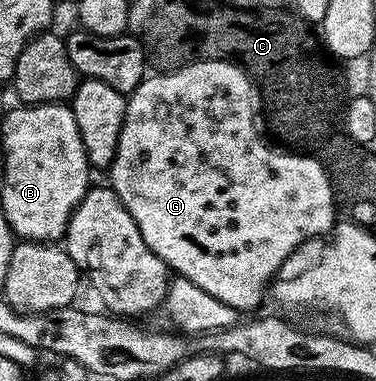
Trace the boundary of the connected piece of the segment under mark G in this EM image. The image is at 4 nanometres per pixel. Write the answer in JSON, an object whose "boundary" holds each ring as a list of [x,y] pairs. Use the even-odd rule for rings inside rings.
{"boundary":[[[203,59],[199,63],[187,63],[176,71],[153,74],[144,78],[128,96],[123,129],[119,133],[119,145],[115,149],[113,166],[107,171],[107,175],[113,178],[111,180],[113,192],[117,194],[119,201],[123,201],[135,225],[139,225],[139,233],[143,233],[143,241],[147,241],[147,245],[166,263],[170,272],[199,285],[199,289],[211,293],[211,297],[219,297],[219,301],[231,305],[238,313],[249,313],[245,311],[259,306],[261,298],[263,300],[266,298],[275,276],[280,272],[277,270],[292,257],[293,250],[300,243],[305,243],[316,235],[328,236],[332,232],[335,226],[335,218],[333,219],[335,192],[329,181],[329,175],[321,162],[314,159],[312,154],[294,153],[289,149],[276,151],[261,140],[261,135],[257,132],[257,123],[253,120],[255,84],[246,75],[245,70],[236,63],[224,59]]]}

